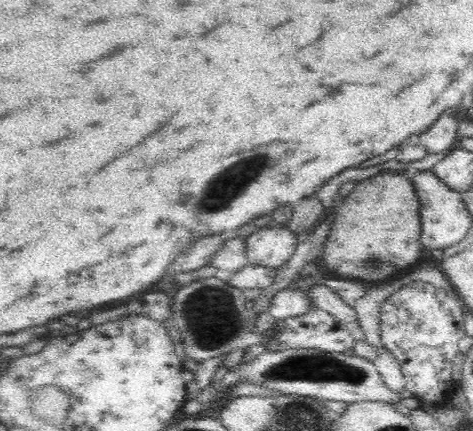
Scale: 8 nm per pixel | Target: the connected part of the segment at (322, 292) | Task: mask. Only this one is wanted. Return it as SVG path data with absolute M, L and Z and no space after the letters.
M313 284L306 295L321 311L340 319L349 328L351 336L360 344L365 343L365 333L359 325L356 311L325 284Z

